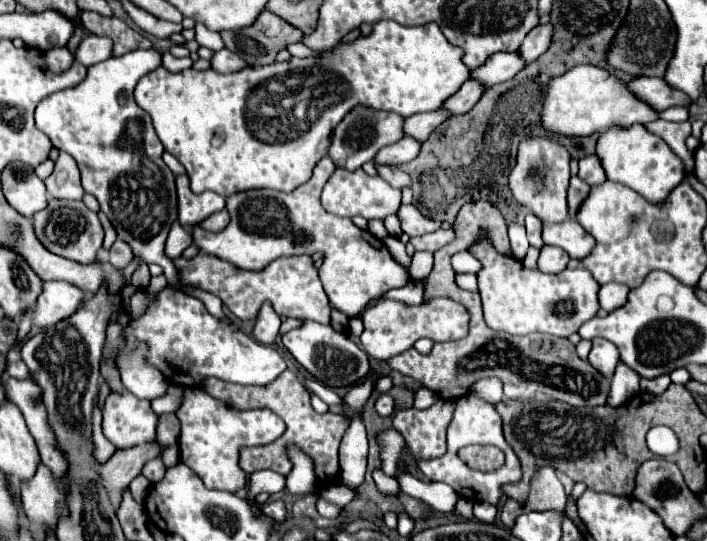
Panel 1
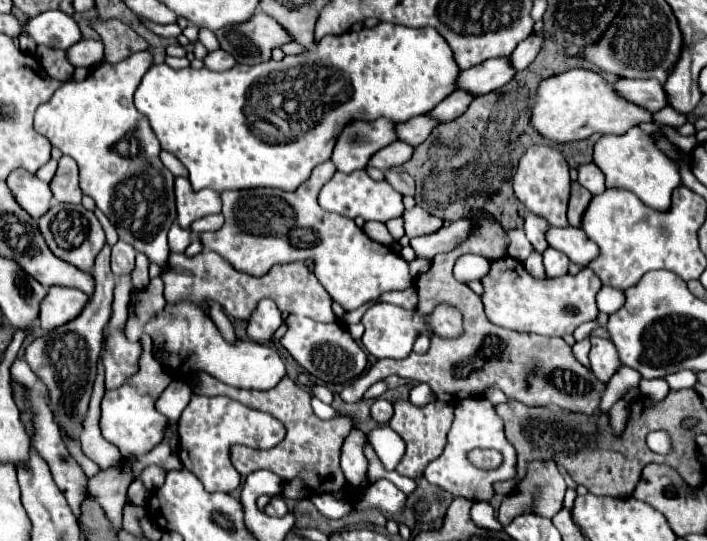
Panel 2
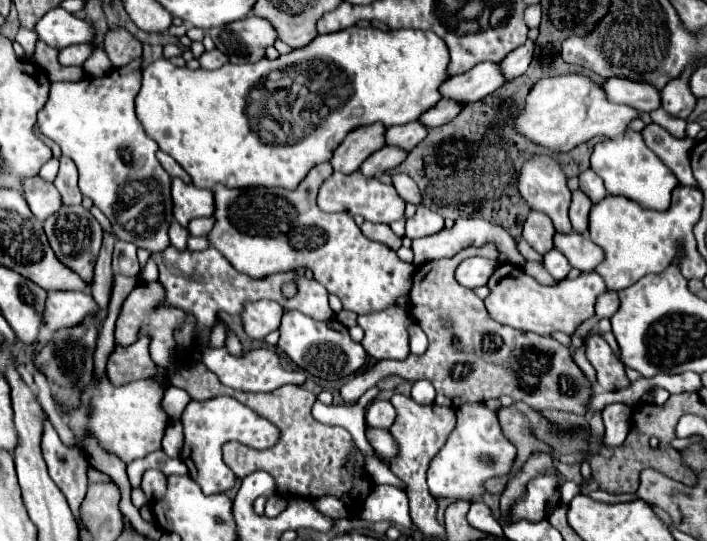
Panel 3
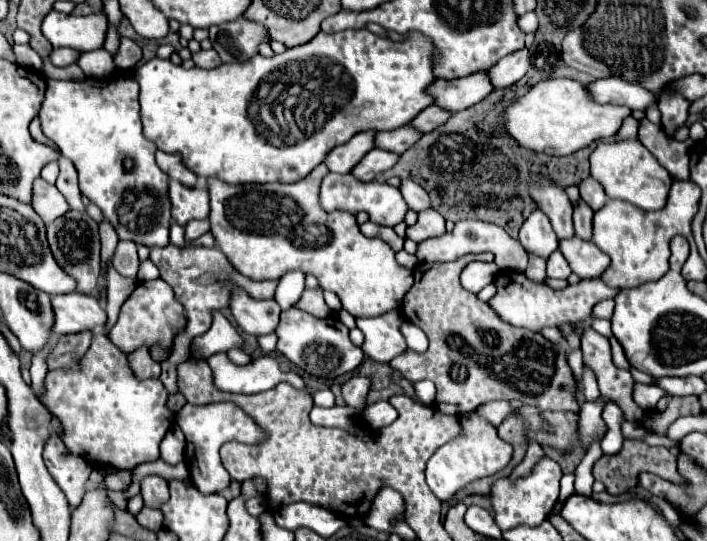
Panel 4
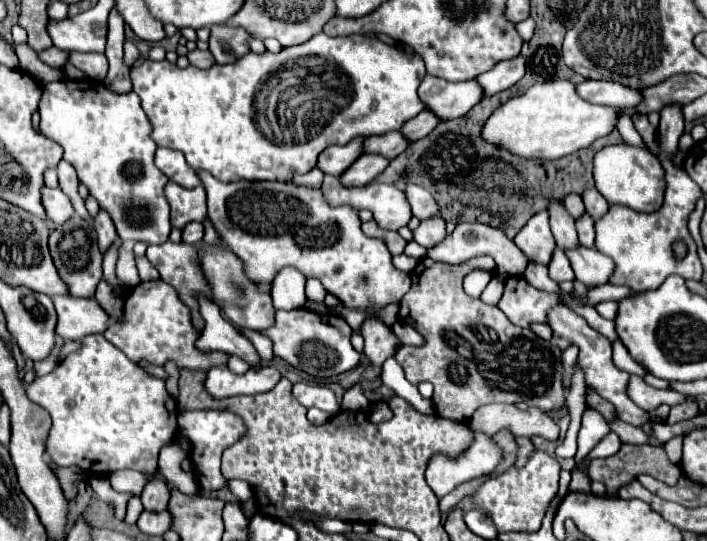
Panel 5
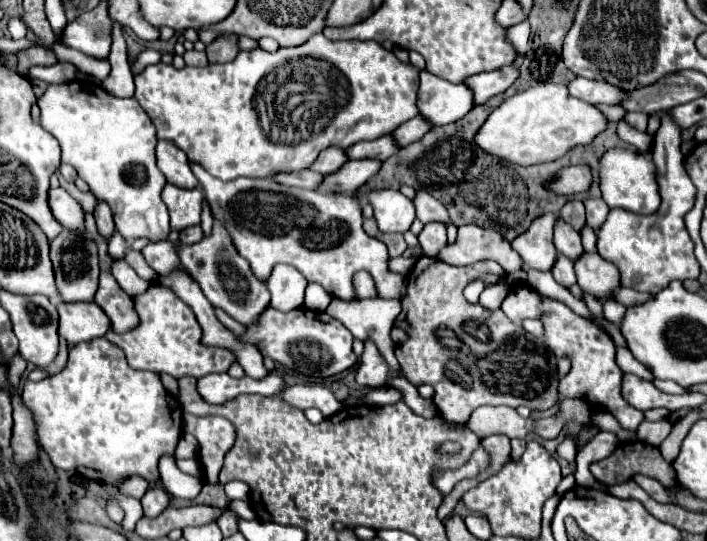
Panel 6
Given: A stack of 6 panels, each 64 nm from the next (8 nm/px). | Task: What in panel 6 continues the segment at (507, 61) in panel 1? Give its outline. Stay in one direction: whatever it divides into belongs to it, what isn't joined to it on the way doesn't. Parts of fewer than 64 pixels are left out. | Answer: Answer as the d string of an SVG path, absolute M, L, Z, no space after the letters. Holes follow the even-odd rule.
M422 70L418 110L430 126L444 126L456 122L472 110L472 92L464 84L452 84Z

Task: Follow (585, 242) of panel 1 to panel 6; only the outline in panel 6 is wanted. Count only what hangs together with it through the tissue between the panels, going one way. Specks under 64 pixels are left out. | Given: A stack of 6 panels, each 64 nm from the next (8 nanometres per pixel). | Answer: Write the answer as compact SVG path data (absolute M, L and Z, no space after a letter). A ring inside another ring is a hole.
M584 254L584 258L576 260L574 264L578 286L586 294L594 296L600 302L614 300L616 290L622 286L616 266L600 258L600 254Z

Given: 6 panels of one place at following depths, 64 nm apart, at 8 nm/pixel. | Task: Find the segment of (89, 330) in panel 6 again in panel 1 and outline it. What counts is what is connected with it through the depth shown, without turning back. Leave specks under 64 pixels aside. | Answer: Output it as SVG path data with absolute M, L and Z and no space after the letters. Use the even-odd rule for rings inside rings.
M44 282L44 292L34 310L34 322L40 328L50 328L64 318L70 318L82 304L84 292L66 282Z

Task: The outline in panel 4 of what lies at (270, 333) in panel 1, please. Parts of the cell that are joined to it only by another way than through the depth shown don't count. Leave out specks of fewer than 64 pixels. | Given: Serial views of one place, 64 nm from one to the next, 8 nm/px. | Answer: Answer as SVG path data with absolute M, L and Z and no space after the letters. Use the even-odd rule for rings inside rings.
M240 286L230 288L230 312L238 326L252 336L270 334L278 326L280 308L274 300L256 300Z

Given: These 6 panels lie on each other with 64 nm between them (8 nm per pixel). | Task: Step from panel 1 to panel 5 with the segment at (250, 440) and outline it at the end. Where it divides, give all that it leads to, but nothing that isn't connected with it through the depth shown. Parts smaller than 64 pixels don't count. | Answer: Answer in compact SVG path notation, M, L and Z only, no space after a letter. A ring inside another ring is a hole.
M194 410L194 412L182 412L178 418L178 426L180 426L180 432L186 434L192 442L192 450L188 456L194 464L194 474L200 482L200 488L204 488L204 490L222 488L226 484L226 480L220 474L222 452L244 434L244 422L240 422L240 418L236 418L234 414L228 414L228 412Z

